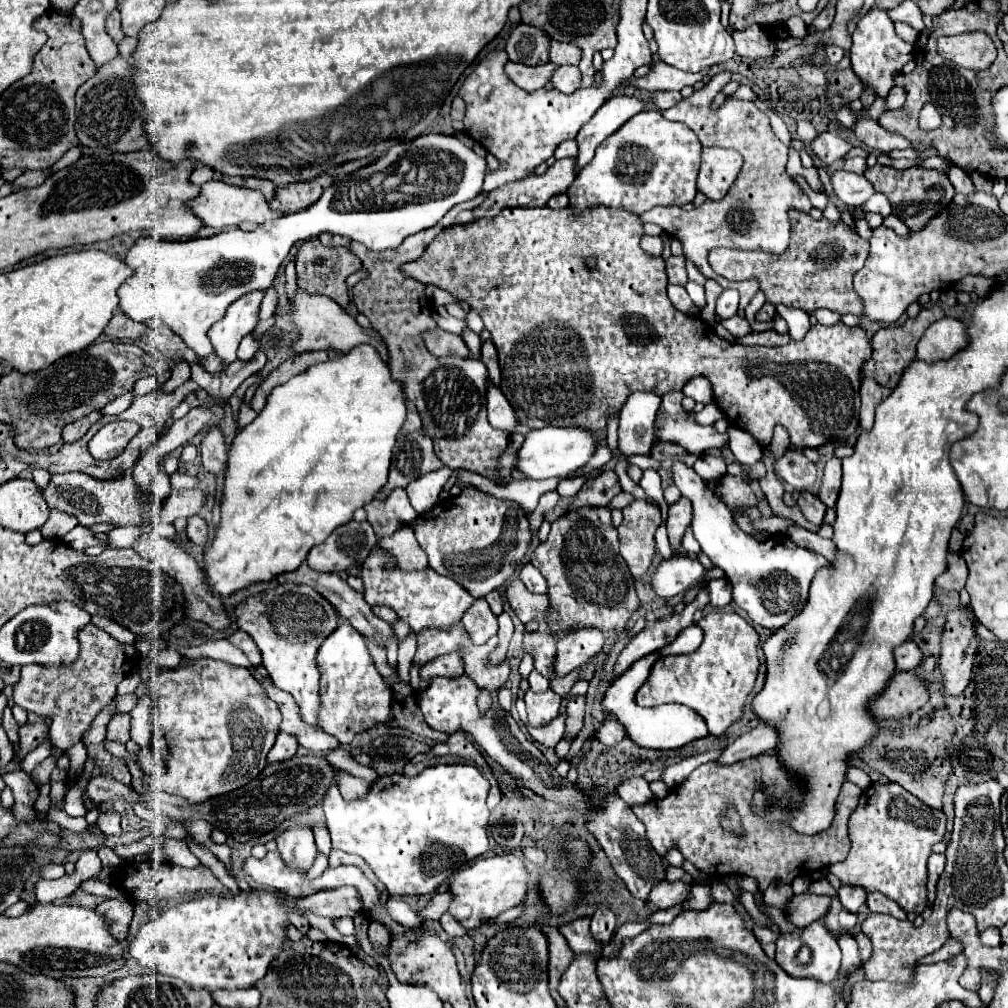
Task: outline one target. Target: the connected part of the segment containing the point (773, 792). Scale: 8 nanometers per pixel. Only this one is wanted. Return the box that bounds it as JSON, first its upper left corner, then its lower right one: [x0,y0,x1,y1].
[633,754,863,892]

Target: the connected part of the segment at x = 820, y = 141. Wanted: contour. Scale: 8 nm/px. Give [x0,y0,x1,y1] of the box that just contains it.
[811,132,853,164]

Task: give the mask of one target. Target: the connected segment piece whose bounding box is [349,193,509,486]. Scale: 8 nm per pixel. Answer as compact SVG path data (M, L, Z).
M481 193L473 200L463 202L455 205L449 210L437 225L423 230L415 236L409 236L405 238L405 242L393 252L385 252L385 254L371 254L369 250L365 250L365 246L361 246L359 242L351 242L349 244L349 250L351 254L355 254L361 262L363 262L363 268L367 270L367 276L363 280L359 280L355 286L353 286L353 304L357 306L357 310L361 314L365 314L371 322L371 326L381 334L385 346L387 346L387 352L389 352L389 366L393 370L393 374L397 374L397 378L401 378L401 382L405 382L405 394L407 394L407 400L411 400L421 418L423 418L423 430L429 438L435 438L433 444L435 444L435 454L441 458L441 462L449 468L465 468L465 470L471 470L471 472L477 472L485 478L489 478L491 482L499 482L499 486L505 486L507 482L499 476L499 456L505 452L507 444L509 444L509 436L501 430L495 430L489 426L487 422L487 388L489 388L489 374L487 374L487 368L481 360L463 360L463 358L433 358L429 354L429 350L425 348L425 342L423 342L423 330L429 330L429 328L437 328L437 322L433 320L433 302L431 298L427 296L425 300L425 284L417 282L417 280L411 280L411 278L405 278L401 272L399 272L399 266L403 262L409 262L411 258L419 258L425 248L435 238L443 228L449 226L456 216L462 210L473 210L479 206L487 198L487 193Z

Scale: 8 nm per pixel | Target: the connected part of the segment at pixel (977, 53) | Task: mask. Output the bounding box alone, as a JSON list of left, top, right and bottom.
[939,32,997,70]

